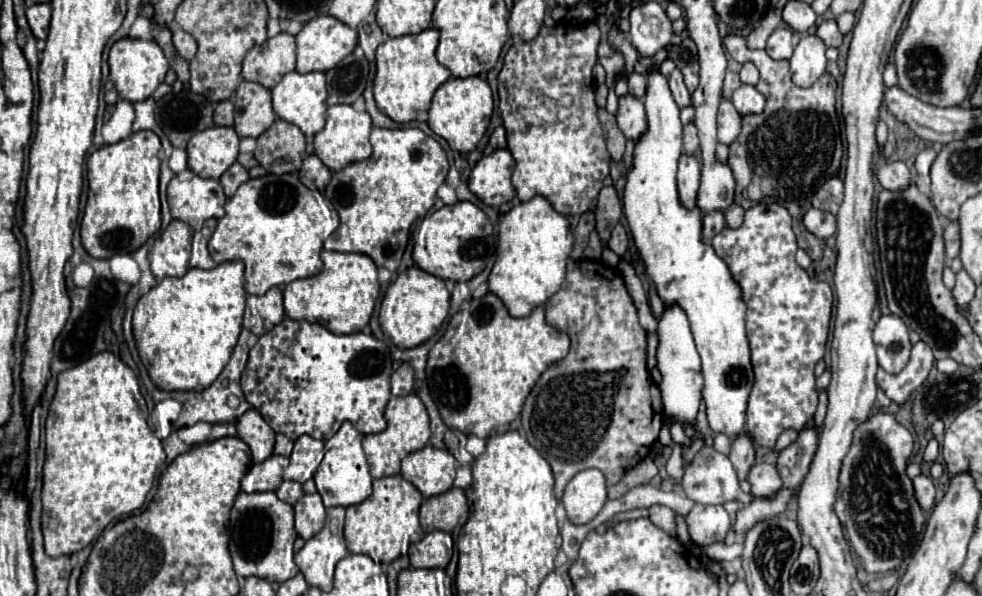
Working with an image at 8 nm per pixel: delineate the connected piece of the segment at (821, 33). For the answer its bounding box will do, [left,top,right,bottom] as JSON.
[817,20,843,48]

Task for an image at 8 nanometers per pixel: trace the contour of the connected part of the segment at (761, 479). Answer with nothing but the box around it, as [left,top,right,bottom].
[749,464,781,498]

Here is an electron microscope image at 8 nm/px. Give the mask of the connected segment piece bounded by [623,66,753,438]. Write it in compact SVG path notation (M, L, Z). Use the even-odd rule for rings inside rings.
M651 66L647 70L647 92L645 92L645 112L647 112L647 130L635 140L633 150L633 166L627 172L627 184L623 192L623 208L625 216L635 240L635 246L639 248L639 254L645 262L647 276L653 280L659 298L663 304L679 306L685 310L691 332L701 356L701 372L705 378L705 392L703 400L707 404L707 420L711 430L723 432L729 438L737 438L743 432L745 426L745 410L747 410L747 398L753 386L753 370L749 360L749 342L745 336L745 302L741 298L741 286L733 280L727 264L715 254L713 246L703 242L703 224L701 224L701 210L699 208L685 208L679 200L677 192L677 160L683 152L683 134L681 134L681 120L679 120L679 108L673 100L673 94L667 84L667 76L659 72L657 66Z

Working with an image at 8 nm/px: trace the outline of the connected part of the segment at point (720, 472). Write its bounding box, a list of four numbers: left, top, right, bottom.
[683,446,743,504]

